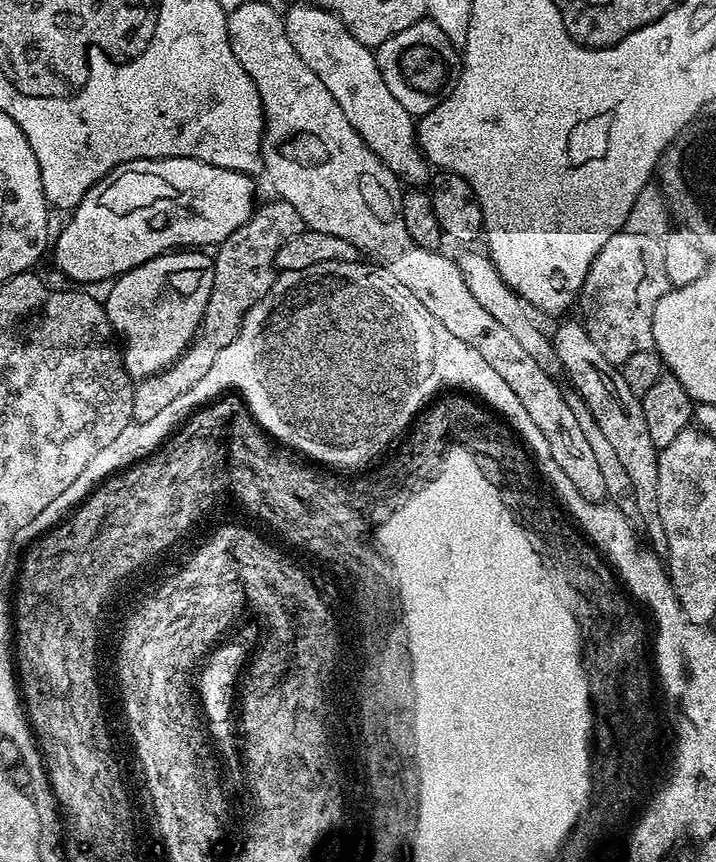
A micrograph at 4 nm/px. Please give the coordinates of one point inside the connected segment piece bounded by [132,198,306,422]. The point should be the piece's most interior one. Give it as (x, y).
(244, 265)

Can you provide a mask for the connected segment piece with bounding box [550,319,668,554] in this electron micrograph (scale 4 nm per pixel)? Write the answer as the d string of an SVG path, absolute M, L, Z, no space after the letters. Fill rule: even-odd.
M579 319L568 320L551 333L551 342L561 360L563 375L568 380L574 392L581 396L590 413L598 422L599 429L611 443L618 454L622 467L627 471L633 486L633 496L637 502L637 517L643 535L649 536L650 547L657 554L667 553L666 530L662 527L662 518L658 511L658 449L650 439L650 429L646 427L646 414L642 414L640 397L626 386L626 378L622 378L617 365L606 362L602 350L594 346L594 338L590 338L587 327Z

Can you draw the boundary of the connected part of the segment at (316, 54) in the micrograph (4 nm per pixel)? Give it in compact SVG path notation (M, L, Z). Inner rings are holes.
M310 2L292 7L285 11L283 17L286 34L294 50L321 79L368 148L374 150L403 183L423 185L429 177L430 168L416 139L415 117L399 105L398 98L387 89L378 70L375 53L362 46L336 15L314 7Z

